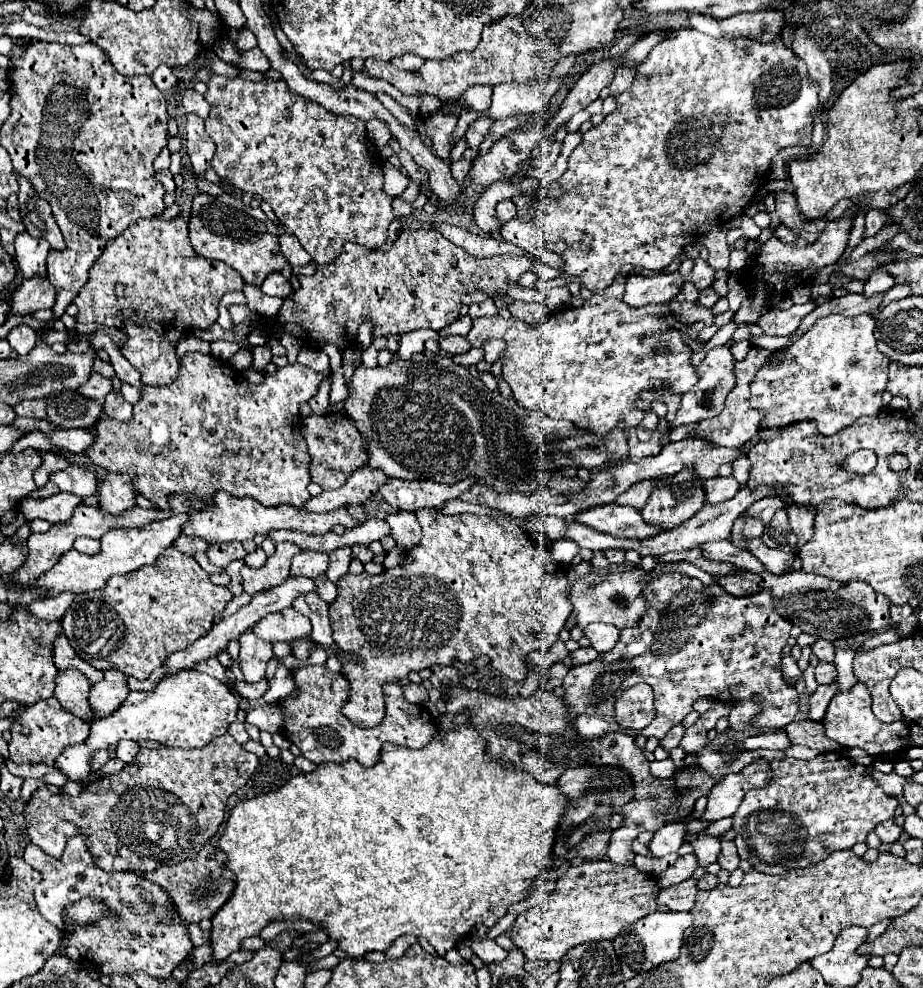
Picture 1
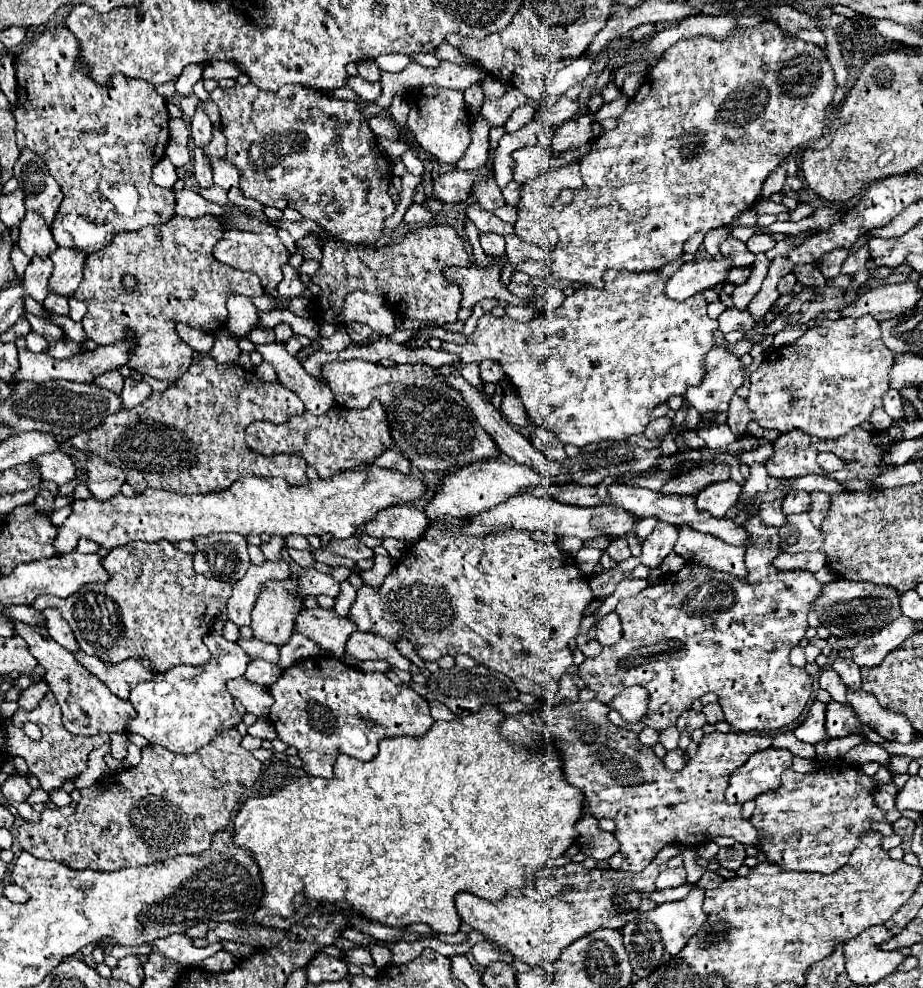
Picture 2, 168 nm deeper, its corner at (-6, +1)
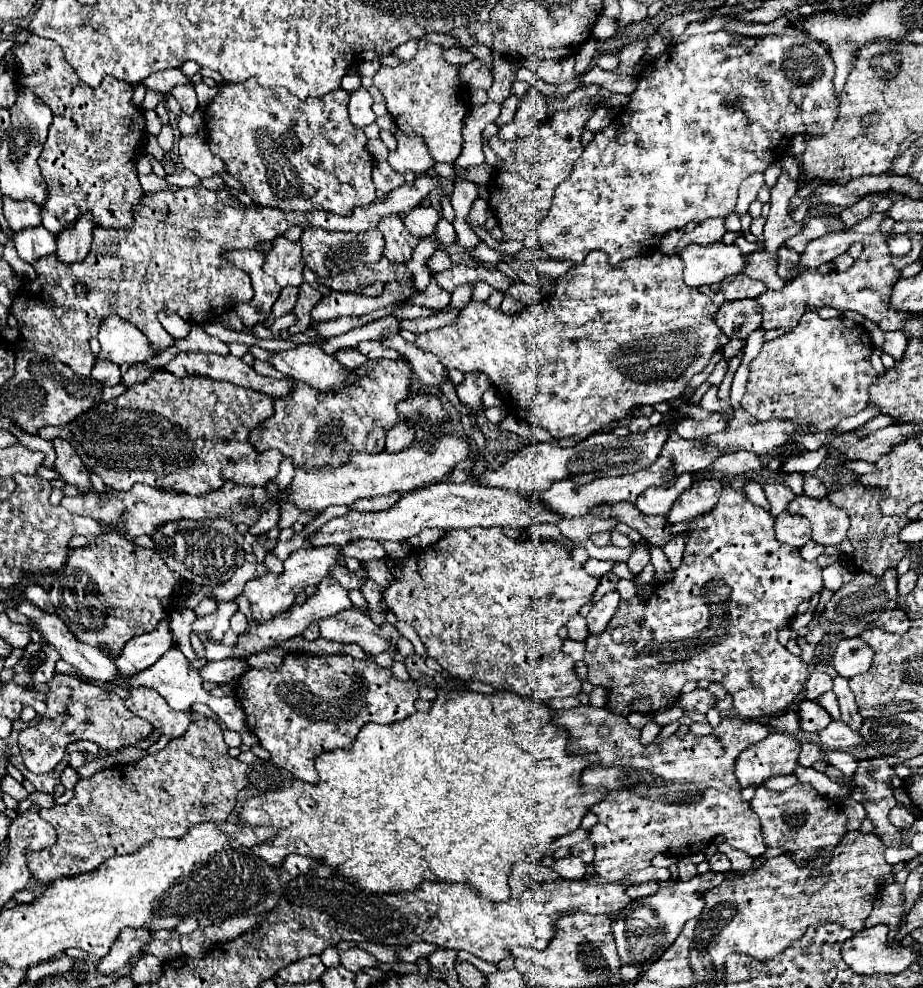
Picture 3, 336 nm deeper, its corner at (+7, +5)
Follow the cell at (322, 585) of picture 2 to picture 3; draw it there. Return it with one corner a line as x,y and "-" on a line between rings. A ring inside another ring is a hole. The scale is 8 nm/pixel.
334,565
334,567
330,569
328,577
334,579
334,581
338,581
344,589
360,589
362,579
368,579
362,569
358,569
358,571
352,573
352,571
348,571
346,567
342,567
342,565

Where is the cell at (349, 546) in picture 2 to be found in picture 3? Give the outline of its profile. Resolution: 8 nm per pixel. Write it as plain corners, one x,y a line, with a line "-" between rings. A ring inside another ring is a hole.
358,539
358,541
350,541
342,547
342,551
346,553
346,557
354,557
358,561
368,561
368,559
380,559
386,557
384,549
380,547
378,541
370,541
370,539

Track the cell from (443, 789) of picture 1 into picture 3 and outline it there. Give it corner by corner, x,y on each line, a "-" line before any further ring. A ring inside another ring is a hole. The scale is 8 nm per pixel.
466,691
466,693
440,693
438,699
434,701
434,705
432,705
432,709
430,709
428,713
416,713
416,715
412,715
410,719
406,719
406,721
402,721
402,723
392,723
392,725
370,723
370,725
366,725
366,727
360,729
360,733
358,733
356,743
354,743
352,749
348,749
348,751
344,751
344,749
338,749
338,751
326,751
326,753
318,755
315,758
315,767
320,777
318,785
304,783
304,781
296,779
296,777
284,779
276,789
270,789
270,791
264,791
264,793
258,793
258,795
246,799
246,803
242,805
242,809
240,809
240,813
238,813
238,819
240,819
240,823
246,823
246,825
262,825
262,827
272,827
272,829
276,831
276,837
274,837
272,841
266,841
266,843
260,843
260,845
252,847
252,851
254,851
258,857
262,857
262,861
266,861
266,863
268,863
270,867
274,867
274,869
282,867
284,859
286,859
290,853
298,853
298,855
308,855
308,857
320,861
320,865
334,869
334,875
338,875
338,877
354,879
354,887
356,887
356,889
370,891
370,893
406,893
406,891
414,891
414,889
418,887
418,883
422,883
422,881
452,881
452,883
466,883
466,885
472,885
474,889
478,889
478,895
484,897
486,901
492,901
492,903
506,901
506,899
510,897
508,875
510,875
512,865
514,865
514,863
530,864
518,861
532,861
532,863
538,863
538,861
542,859
544,851
548,849
548,845
550,845
554,839
558,839
558,837
562,837
562,835
568,835
568,833
576,831
576,829
580,827
580,821
582,821
582,817
586,815
588,807
594,805
594,803
598,803
598,801
604,797
604,793
606,793
606,789
596,789
596,791
588,791
588,793
584,793
584,791
580,789
580,771
582,771
584,767
596,763
596,757
590,755
588,759
568,759
568,753
566,753
568,733
566,733
566,729
552,725
552,723
550,723
550,717
552,717
552,711
550,711
544,703
540,703
540,701
530,701
528,697
518,697
518,695
508,693
508,691
498,691
498,693
494,693
494,695
482,695
482,693
476,693
476,691

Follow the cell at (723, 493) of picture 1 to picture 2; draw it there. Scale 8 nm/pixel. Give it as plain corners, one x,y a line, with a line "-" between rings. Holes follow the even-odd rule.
719,481
703,489
695,501
699,511
707,511
713,517
725,517
725,513
737,503
741,493
741,485
735,481

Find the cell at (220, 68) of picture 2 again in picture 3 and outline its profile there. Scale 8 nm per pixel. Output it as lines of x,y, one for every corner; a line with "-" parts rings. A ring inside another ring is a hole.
166,69
166,71
158,71
152,73
146,81
142,81
148,89
156,89
162,93
168,93
172,87
176,85
190,85
192,81
180,71
180,69

